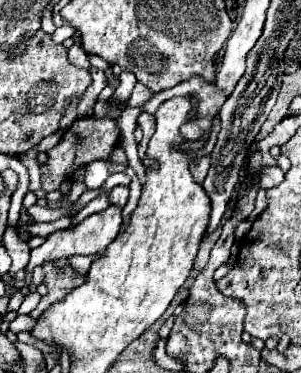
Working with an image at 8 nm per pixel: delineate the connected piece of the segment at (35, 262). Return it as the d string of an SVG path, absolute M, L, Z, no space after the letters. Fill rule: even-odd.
M110 206L110 208L106 208L100 214L88 216L86 220L82 220L80 224L76 224L76 228L72 228L72 230L52 232L42 246L38 246L38 248L32 250L32 256L30 256L30 262L28 262L26 270L32 272L36 266L42 266L44 262L56 260L56 258L70 258L74 254L96 254L96 252L102 252L118 236L120 224L122 224L122 208Z

